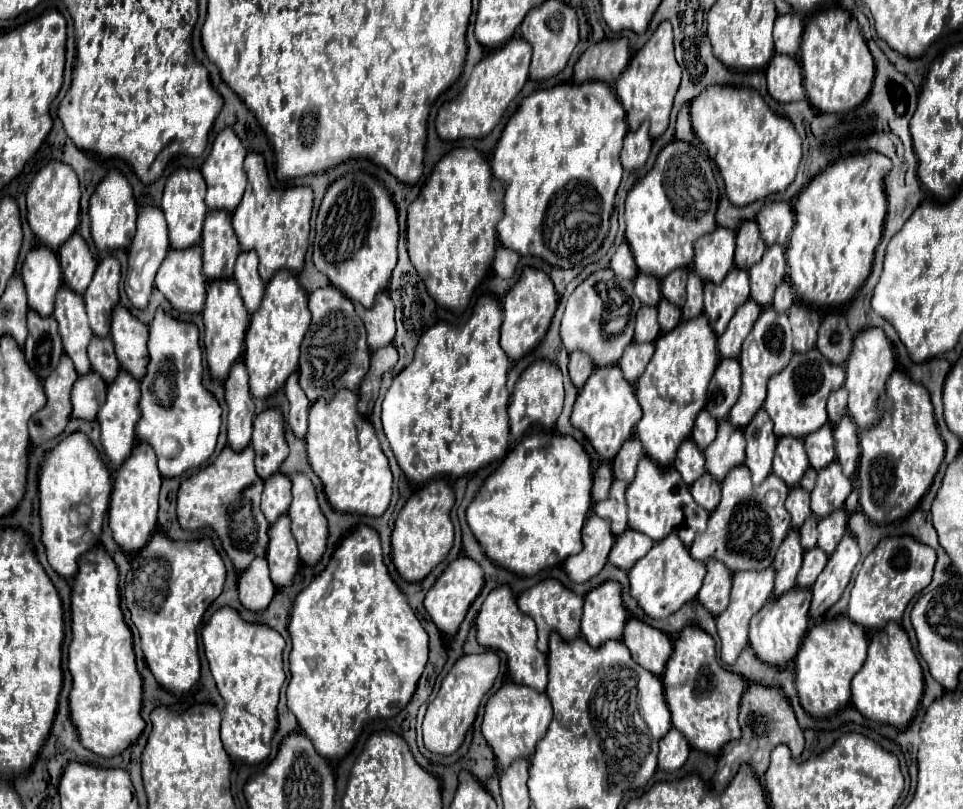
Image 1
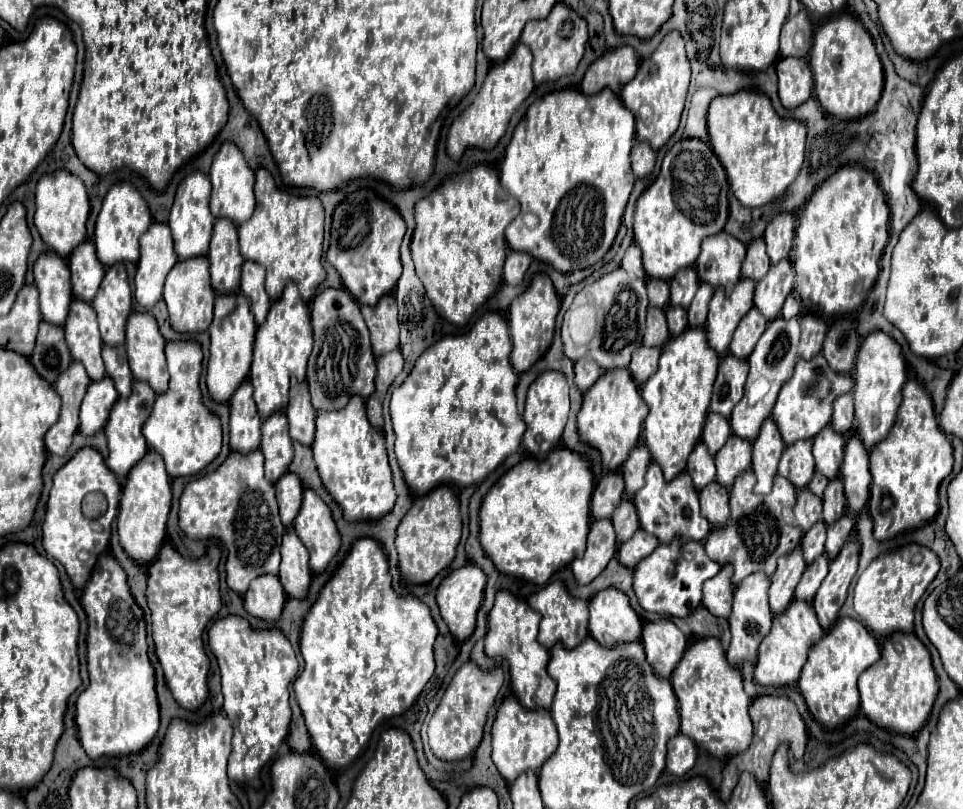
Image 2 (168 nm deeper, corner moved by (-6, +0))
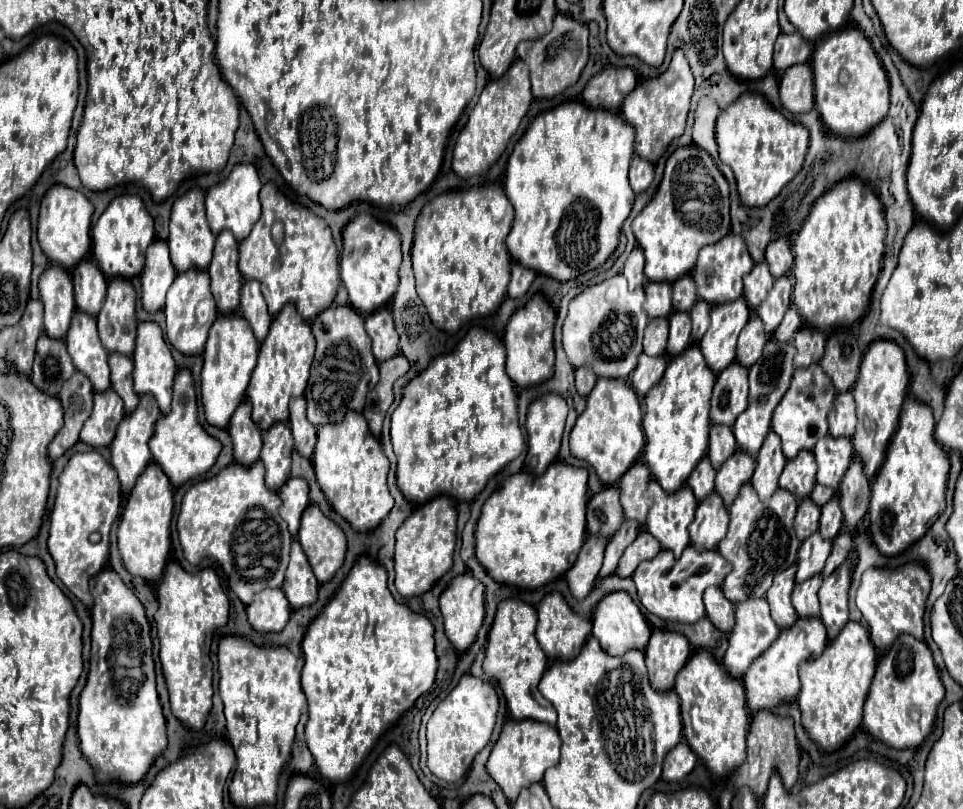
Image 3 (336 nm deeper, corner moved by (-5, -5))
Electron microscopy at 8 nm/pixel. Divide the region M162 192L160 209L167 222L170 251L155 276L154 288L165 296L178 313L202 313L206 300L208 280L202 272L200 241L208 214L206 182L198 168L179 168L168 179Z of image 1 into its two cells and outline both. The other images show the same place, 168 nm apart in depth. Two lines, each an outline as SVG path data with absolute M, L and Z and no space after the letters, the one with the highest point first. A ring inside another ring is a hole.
M179 168L166 181L160 209L167 222L170 248L182 250L200 244L204 222L208 214L208 207L205 203L205 178L202 178L198 168Z
M200 244L187 249L172 249L167 252L161 268L155 276L154 288L165 296L178 313L202 313L206 300L208 280L202 272L202 250Z

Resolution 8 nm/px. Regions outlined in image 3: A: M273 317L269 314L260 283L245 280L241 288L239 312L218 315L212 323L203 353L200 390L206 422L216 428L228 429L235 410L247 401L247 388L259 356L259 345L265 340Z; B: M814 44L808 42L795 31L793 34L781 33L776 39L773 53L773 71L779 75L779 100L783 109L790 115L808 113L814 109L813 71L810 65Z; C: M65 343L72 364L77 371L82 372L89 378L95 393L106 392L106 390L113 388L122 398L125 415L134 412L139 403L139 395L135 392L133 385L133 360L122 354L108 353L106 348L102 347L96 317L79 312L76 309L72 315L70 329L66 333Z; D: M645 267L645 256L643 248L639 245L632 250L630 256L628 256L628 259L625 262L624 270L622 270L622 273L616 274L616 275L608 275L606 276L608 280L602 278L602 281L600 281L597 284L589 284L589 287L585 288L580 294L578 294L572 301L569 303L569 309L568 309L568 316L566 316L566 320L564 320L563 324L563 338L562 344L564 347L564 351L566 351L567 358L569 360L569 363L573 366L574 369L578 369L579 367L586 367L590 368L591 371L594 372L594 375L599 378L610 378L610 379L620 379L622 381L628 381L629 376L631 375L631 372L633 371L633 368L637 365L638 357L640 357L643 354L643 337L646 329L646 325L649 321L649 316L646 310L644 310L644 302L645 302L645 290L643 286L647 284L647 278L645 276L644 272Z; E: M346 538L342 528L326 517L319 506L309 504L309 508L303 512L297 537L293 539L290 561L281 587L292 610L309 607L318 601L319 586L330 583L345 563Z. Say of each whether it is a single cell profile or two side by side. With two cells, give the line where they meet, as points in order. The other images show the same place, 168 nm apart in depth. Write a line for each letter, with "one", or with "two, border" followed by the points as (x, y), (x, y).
A: two, border (239, 312), (253, 334), (254, 339), (259, 344)
B: two, border (809, 63), (794, 63), (779, 76)
C: two, border (109, 353), (108, 366), (111, 387)
D: two, border (622, 273), (631, 288), (636, 286), (642, 287)
E: two, border (296, 537), (309, 561), (320, 585)

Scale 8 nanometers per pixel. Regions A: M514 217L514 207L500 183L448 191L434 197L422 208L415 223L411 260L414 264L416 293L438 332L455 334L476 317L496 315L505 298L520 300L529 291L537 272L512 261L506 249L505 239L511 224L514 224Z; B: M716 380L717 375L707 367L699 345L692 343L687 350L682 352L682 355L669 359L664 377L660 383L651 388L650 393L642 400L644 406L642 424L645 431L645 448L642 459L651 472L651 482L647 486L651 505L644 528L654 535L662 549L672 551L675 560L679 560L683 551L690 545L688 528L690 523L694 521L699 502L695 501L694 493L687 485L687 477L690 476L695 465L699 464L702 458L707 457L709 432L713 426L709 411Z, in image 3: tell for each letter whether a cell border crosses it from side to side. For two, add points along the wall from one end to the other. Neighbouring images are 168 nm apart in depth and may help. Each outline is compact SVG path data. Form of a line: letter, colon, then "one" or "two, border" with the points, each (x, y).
A: two, border (513, 261), (510, 264), (510, 278), (506, 289), (507, 296)
B: two, border (651, 479), (654, 479), (669, 492), (677, 490), (684, 484), (686, 485)

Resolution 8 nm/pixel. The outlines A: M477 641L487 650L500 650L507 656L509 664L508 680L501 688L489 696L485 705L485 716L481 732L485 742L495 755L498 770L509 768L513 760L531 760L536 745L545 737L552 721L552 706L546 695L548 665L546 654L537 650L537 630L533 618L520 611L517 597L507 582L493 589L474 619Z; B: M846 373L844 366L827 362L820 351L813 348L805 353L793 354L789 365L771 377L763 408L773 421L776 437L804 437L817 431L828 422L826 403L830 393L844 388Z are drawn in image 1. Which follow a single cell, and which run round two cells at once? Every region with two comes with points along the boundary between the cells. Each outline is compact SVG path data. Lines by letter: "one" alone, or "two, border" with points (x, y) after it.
A: two, border (509, 679), (518, 684), (532, 687), (539, 692), (545, 692)
B: one

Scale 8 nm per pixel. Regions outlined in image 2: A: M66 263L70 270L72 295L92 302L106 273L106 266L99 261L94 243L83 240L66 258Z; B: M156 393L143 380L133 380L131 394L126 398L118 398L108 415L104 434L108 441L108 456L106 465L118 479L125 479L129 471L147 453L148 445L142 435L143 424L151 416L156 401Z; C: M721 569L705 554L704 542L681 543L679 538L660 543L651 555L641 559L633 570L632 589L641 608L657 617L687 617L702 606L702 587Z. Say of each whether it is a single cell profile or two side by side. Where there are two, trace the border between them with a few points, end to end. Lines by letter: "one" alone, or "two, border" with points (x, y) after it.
A: one
B: one
C: one

